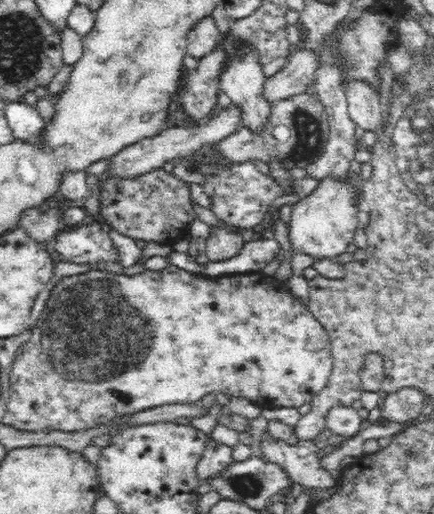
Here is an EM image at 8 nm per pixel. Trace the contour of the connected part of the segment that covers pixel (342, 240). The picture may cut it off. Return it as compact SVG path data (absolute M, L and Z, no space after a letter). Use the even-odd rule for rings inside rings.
M349 172L345 180L333 180L330 176L321 178L317 188L292 206L291 220L288 225L288 237L295 253L306 254L315 261L332 259L343 252L354 242L358 229L358 211L361 203L354 200L356 186L363 181L359 174Z

